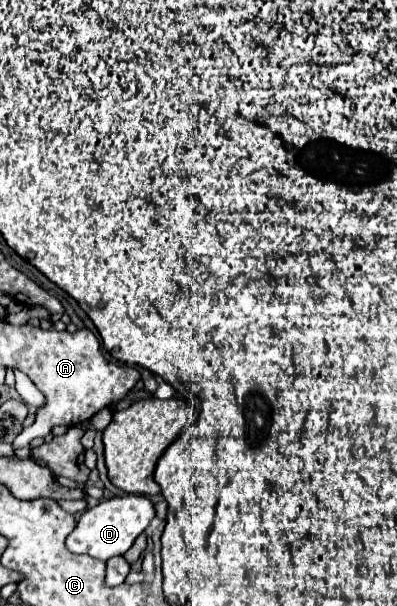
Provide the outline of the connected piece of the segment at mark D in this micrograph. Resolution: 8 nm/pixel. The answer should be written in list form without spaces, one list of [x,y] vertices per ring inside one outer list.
[[[124,495],[124,497],[112,497],[106,501],[100,501],[96,507],[86,509],[76,525],[76,529],[68,535],[66,547],[72,553],[86,553],[90,557],[108,561],[110,557],[124,555],[138,535],[142,535],[150,521],[156,517],[154,503],[146,495]]]

